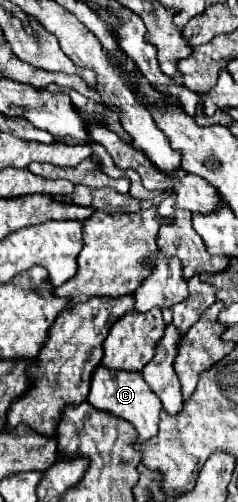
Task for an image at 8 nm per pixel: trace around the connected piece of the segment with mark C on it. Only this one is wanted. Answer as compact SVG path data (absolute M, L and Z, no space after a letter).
M99 366L91 380L91 392L87 402L103 412L109 412L121 420L127 420L137 430L137 442L151 440L157 434L159 414L161 414L161 400L149 390L147 382L141 378L141 374L125 374L121 370L105 370Z

